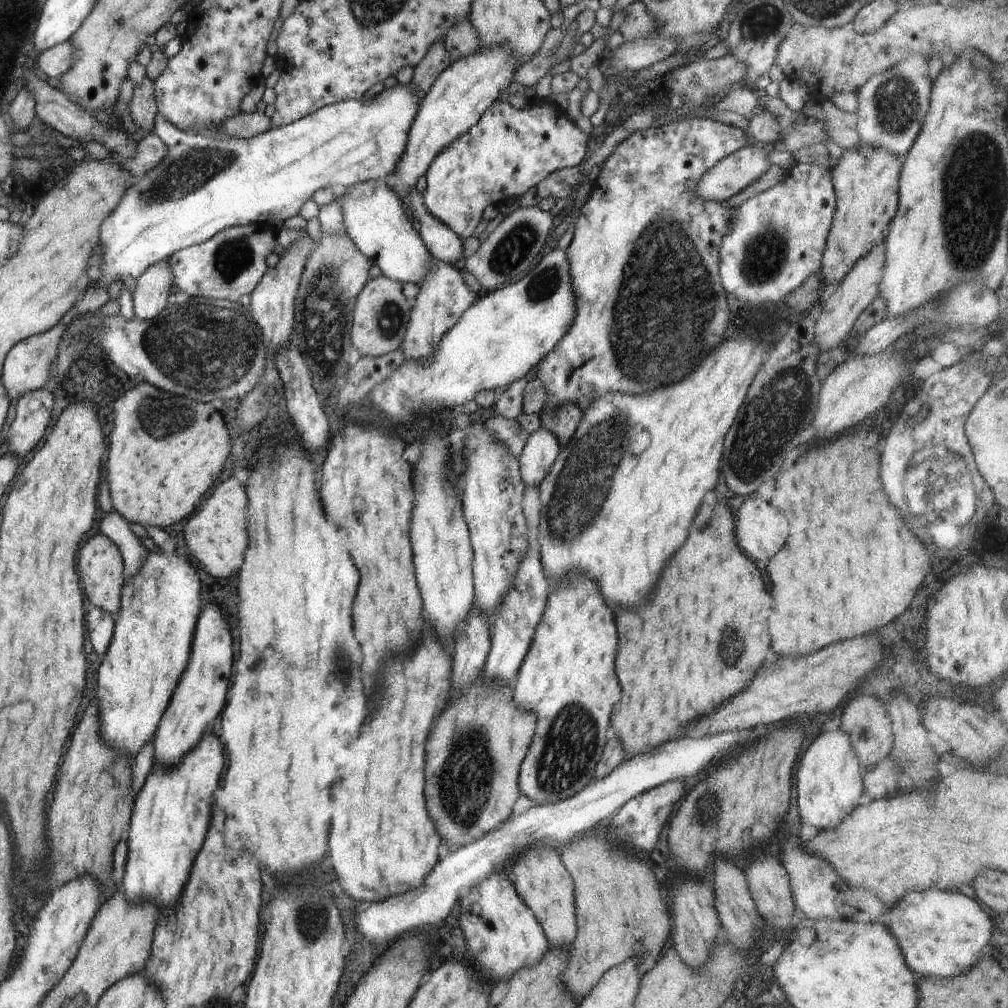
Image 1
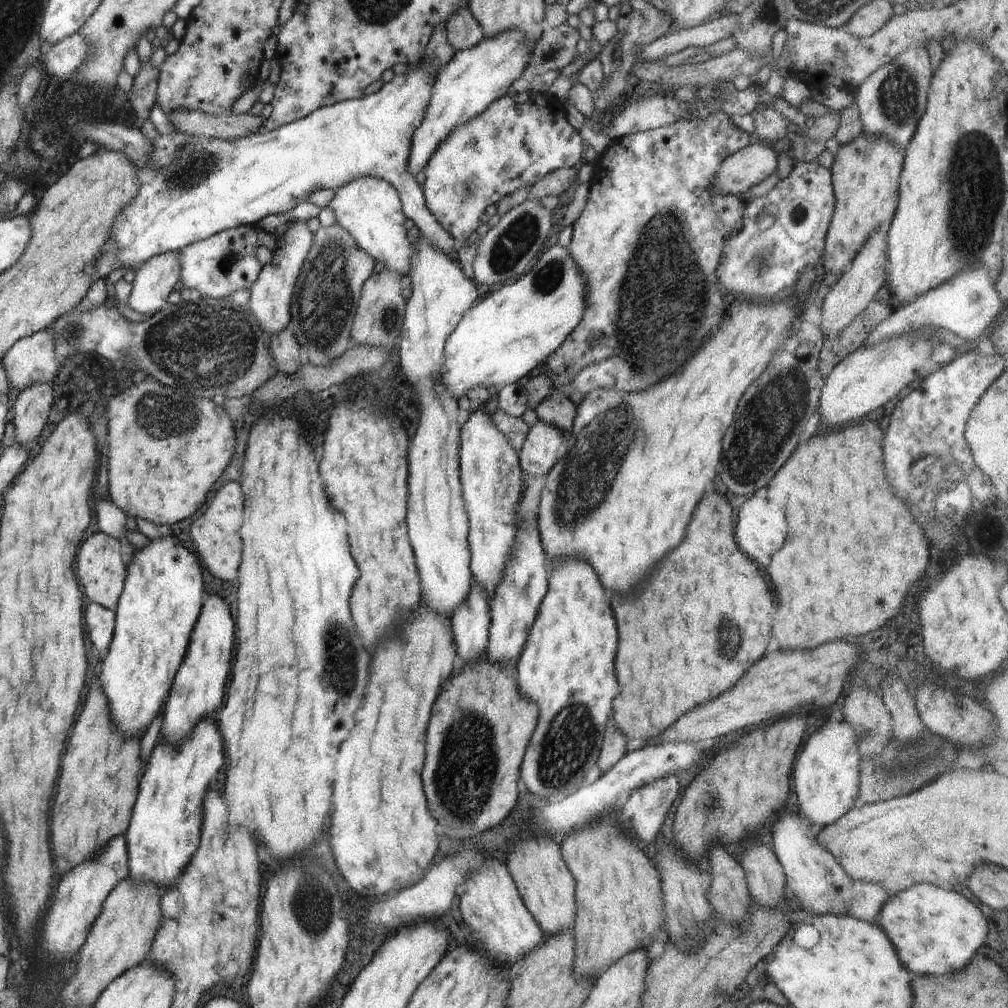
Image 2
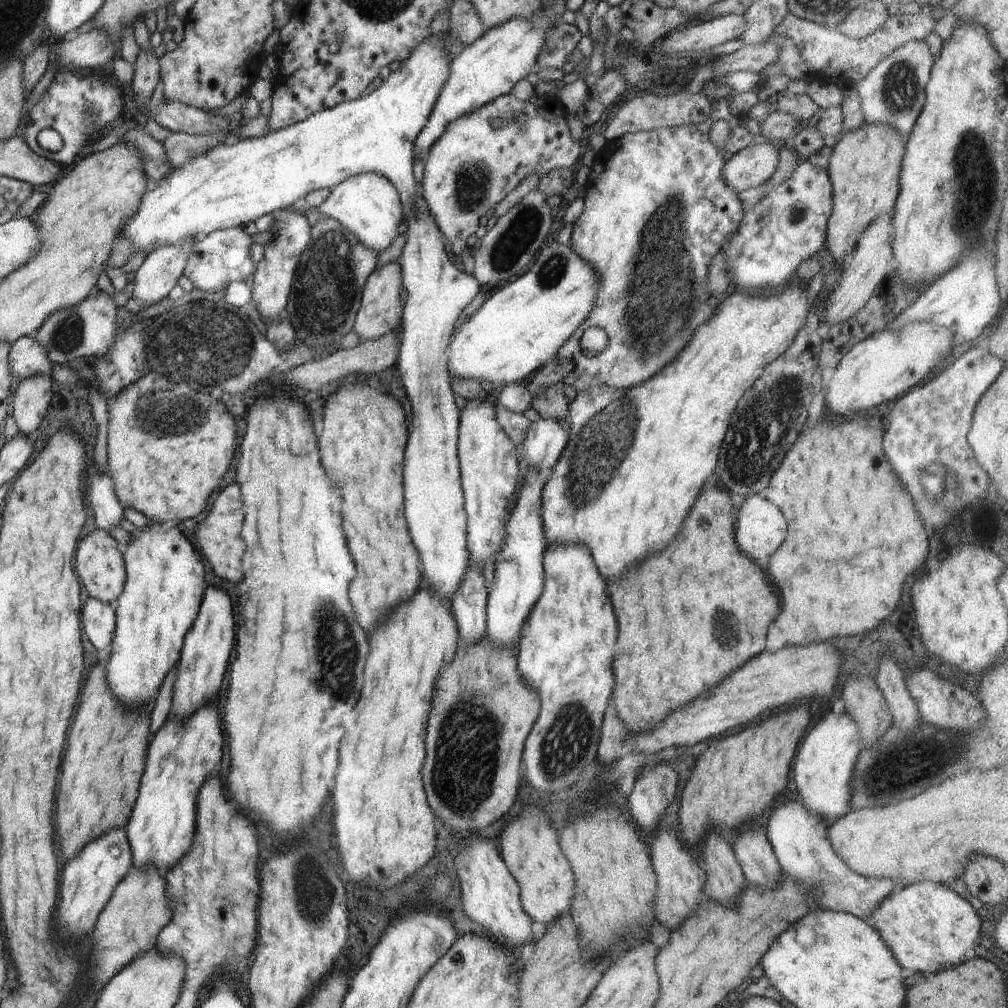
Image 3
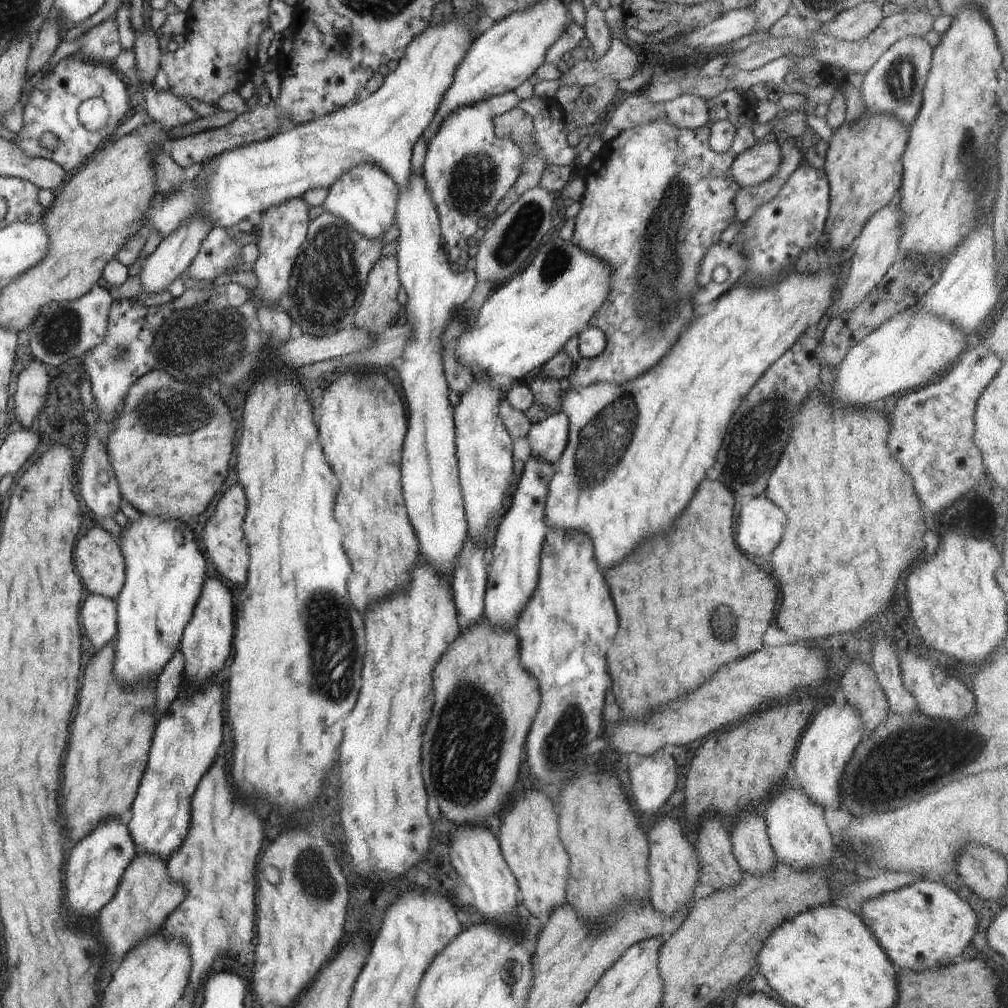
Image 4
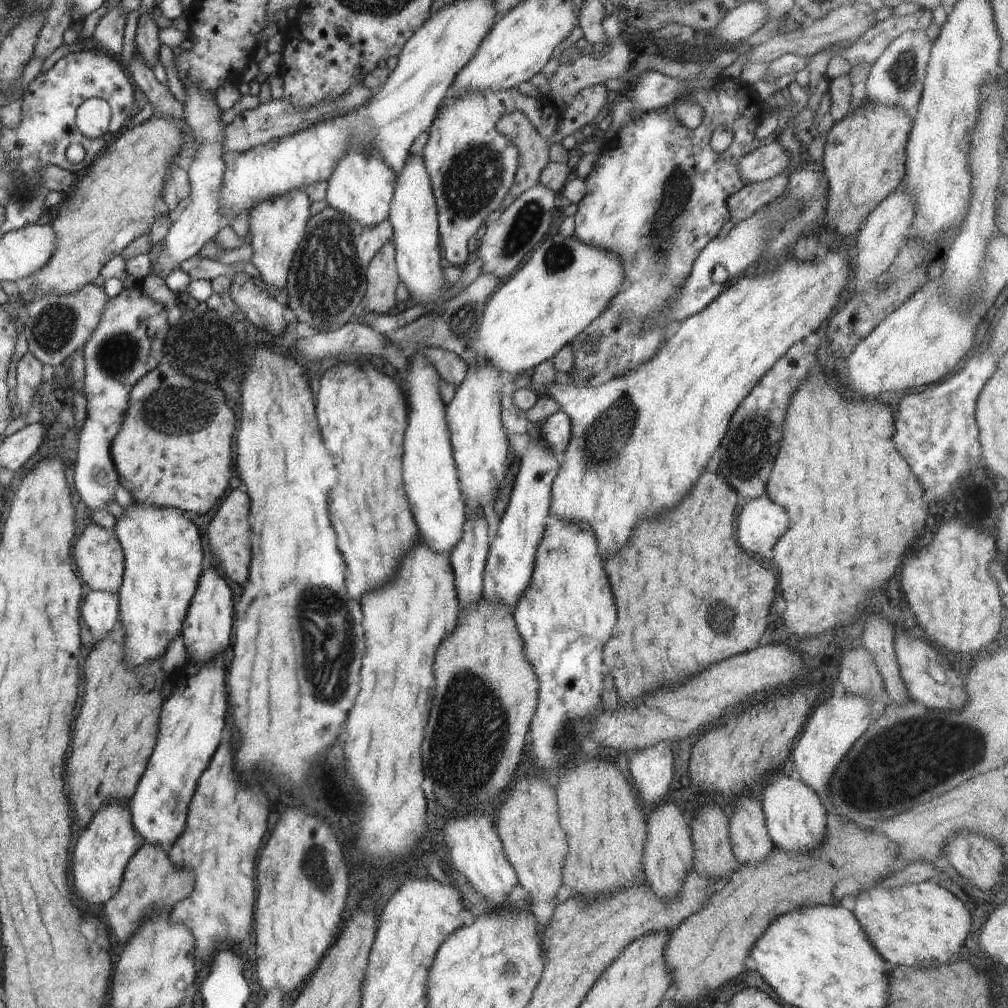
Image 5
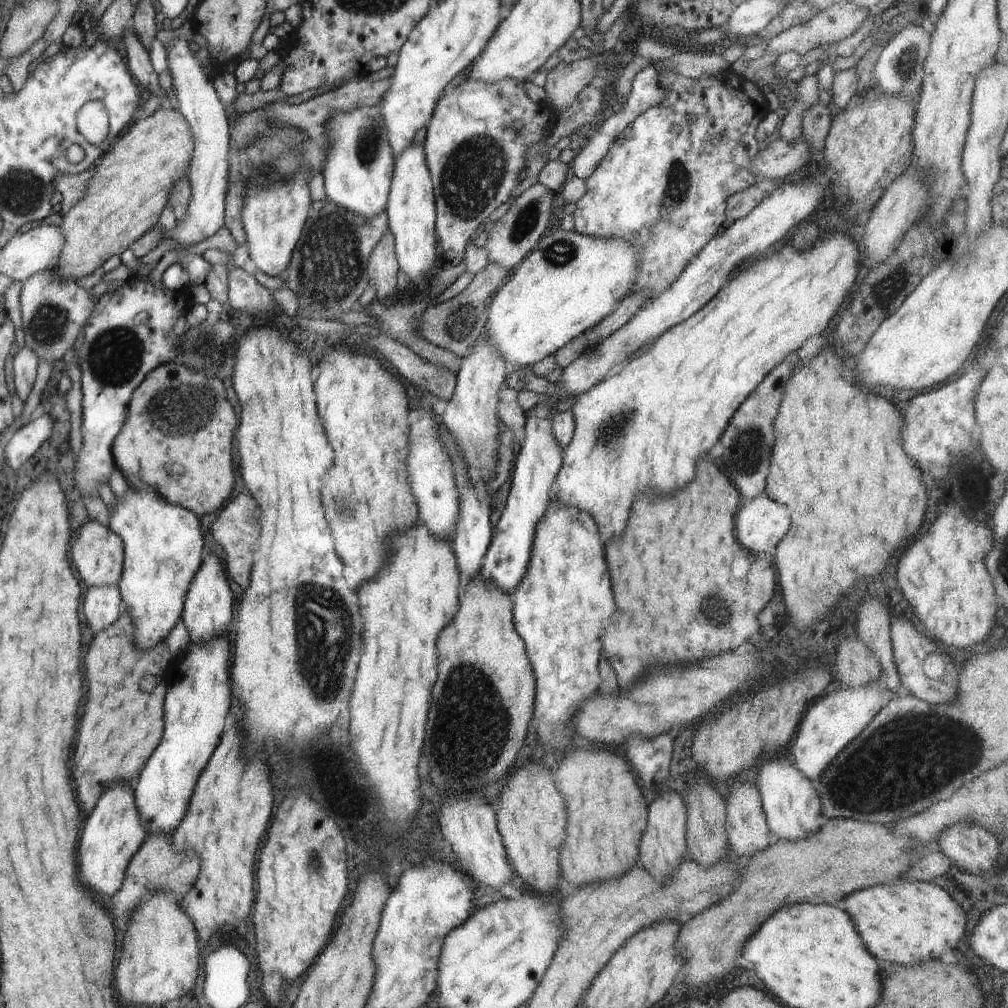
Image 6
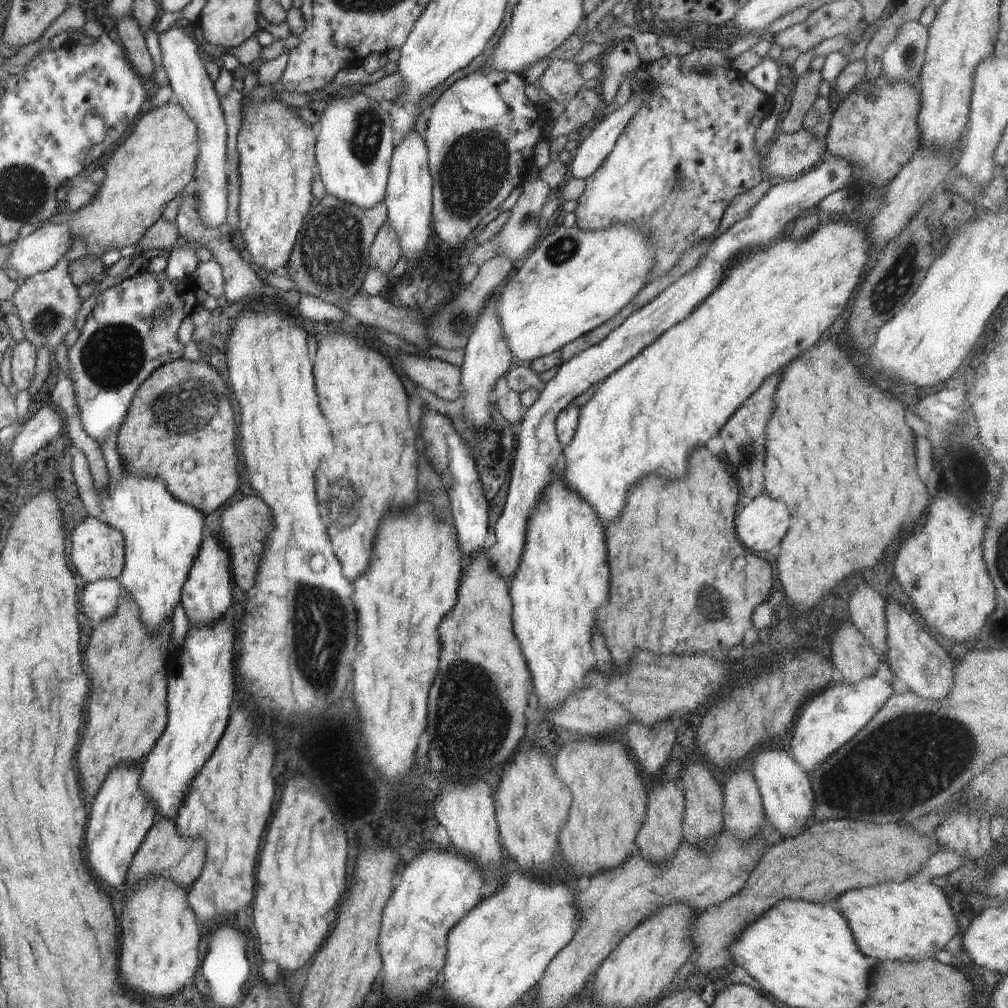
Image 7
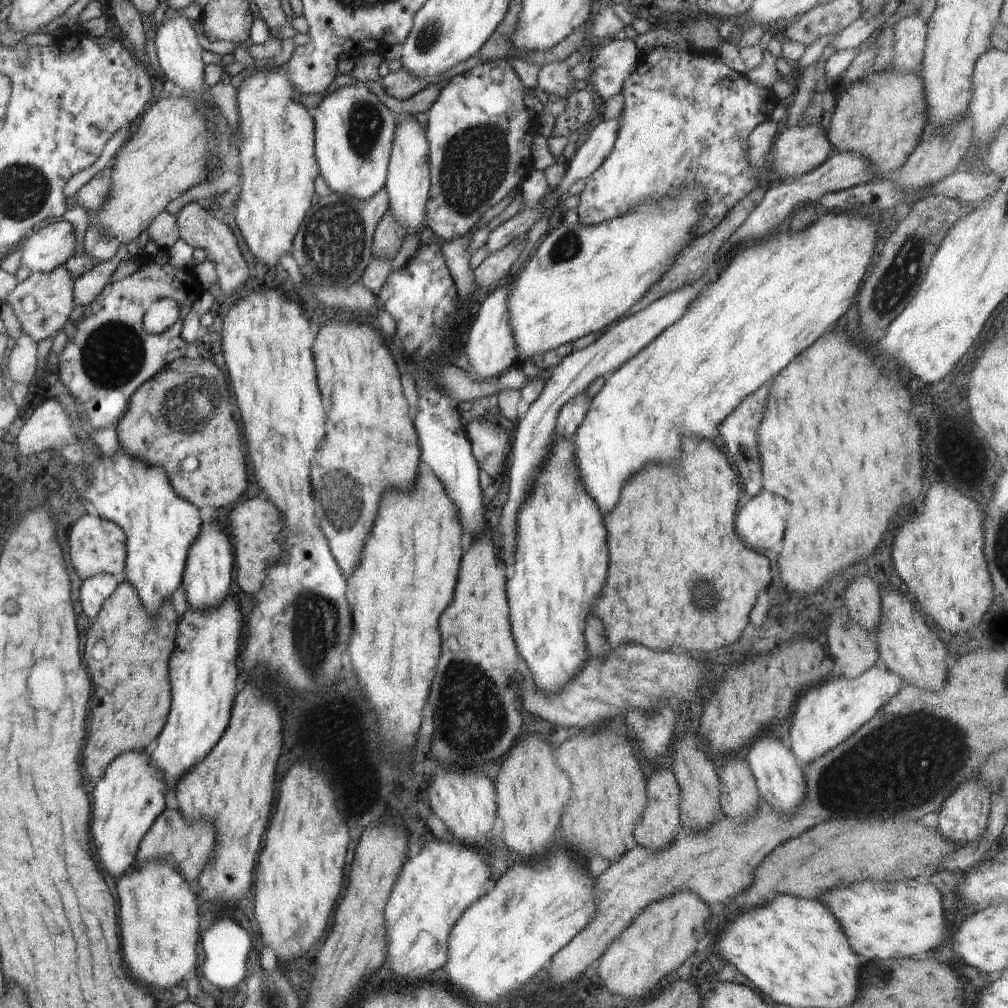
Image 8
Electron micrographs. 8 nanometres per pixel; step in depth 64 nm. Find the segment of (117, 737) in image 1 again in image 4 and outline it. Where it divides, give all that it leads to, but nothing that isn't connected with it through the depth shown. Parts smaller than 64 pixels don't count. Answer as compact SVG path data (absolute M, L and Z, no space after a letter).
M140 513L138 519L121 528L121 548L125 557L125 586L116 596L117 638L114 672L123 685L150 682L179 648L180 639L199 599L206 576L206 556L196 545L194 533L184 520L166 515Z

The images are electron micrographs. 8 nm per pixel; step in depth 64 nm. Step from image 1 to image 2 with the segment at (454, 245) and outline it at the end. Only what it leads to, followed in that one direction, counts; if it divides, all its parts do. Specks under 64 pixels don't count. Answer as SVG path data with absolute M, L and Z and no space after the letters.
M421 58L417 63L412 63L407 65L407 72L402 75L394 75L390 82L384 83L383 86L377 91L373 92L370 95L364 95L362 98L357 99L348 99L345 101L337 102L333 105L328 105L319 109L316 109L314 112L311 112L308 116L304 118L295 120L294 122L282 125L280 128L277 128L273 131L266 131L265 133L258 132L247 137L240 137L234 140L222 140L219 138L207 139L202 137L192 137L186 134L180 134L179 131L176 131L175 128L170 124L167 114L162 110L162 107L159 107L158 102L154 103L151 106L149 112L149 120L154 123L156 130L160 132L161 135L184 135L185 144L181 149L177 157L165 167L162 167L156 174L150 174L144 176L142 180L142 186L140 191L136 196L136 199L133 200L133 203L129 204L129 207L125 208L125 211L121 212L121 215L117 216L117 219L113 224L113 234L111 238L113 241L116 241L116 244L119 246L118 258L121 262L120 266L122 267L131 267L139 262L146 263L148 260L152 259L154 255L162 254L163 252L170 251L181 251L185 246L196 242L197 240L204 240L217 232L223 231L224 229L231 229L234 227L241 227L244 225L253 225L257 226L258 222L262 220L268 214L282 214L282 212L288 212L292 210L295 206L301 202L307 201L308 196L316 190L322 188L328 188L328 190L336 190L340 187L343 187L346 183L356 180L360 177L372 177L375 179L382 179L388 181L399 194L399 199L402 205L403 213L408 219L410 224L414 224L419 228L423 237L426 237L430 242L438 247L443 253L455 256L455 248L453 246L452 237L438 224L437 218L428 210L428 207L425 203L425 198L423 195L423 190L420 189L420 186L416 182L416 179L413 175L413 172L409 169L409 158L412 144L412 137L414 131L418 128L418 125L423 121L423 116L425 115L431 94L432 89L438 76L440 70L432 70L430 67L427 67Z

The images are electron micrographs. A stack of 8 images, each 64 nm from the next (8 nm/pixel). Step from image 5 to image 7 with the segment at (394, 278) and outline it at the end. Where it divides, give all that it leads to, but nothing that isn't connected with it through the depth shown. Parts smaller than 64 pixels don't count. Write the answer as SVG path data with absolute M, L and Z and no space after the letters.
M386 222L380 227L378 234L374 237L369 256L369 265L379 268L388 276L392 276L392 268L401 255L398 235L395 234L395 230Z

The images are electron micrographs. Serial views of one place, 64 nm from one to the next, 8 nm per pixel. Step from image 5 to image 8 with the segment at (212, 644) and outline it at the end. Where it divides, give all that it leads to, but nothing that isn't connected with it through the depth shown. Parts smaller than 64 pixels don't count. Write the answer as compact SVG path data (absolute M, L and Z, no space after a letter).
M218 522L202 523L193 545L190 545L183 574L182 584L184 584L190 607L196 607L198 610L219 607L230 588L232 566L234 566L232 544L230 544L226 532L220 528Z

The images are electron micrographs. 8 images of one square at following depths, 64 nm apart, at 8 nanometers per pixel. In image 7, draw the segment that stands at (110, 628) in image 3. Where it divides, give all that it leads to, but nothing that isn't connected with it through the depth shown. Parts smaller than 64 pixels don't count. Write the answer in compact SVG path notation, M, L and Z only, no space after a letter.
M118 578L96 579L82 590L82 608L90 620L100 622L117 607L120 595L122 592Z

